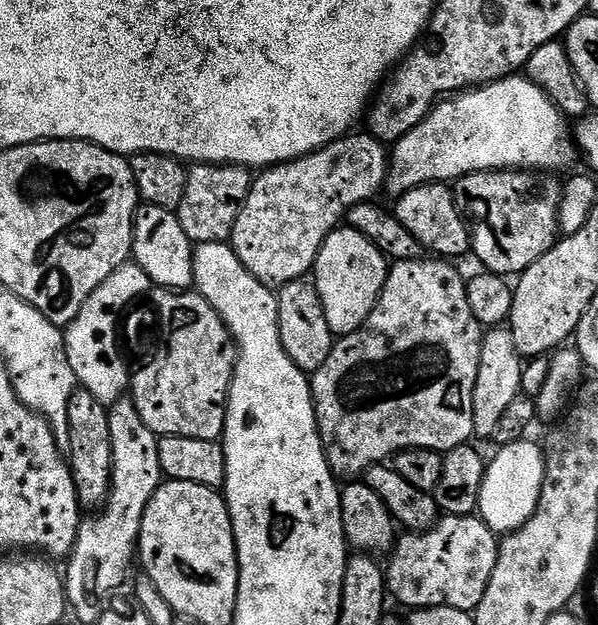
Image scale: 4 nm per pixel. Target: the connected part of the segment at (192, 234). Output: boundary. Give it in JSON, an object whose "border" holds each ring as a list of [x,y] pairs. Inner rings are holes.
{"border":[[[193,165],[188,172],[187,193],[183,193],[183,201],[176,209],[183,233],[187,233],[194,244],[229,243],[248,197],[250,172],[236,165]]]}

